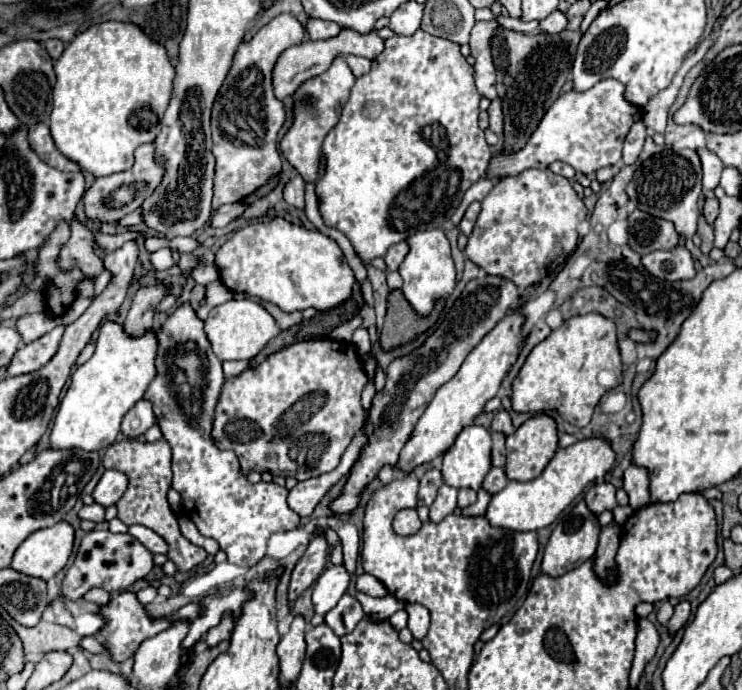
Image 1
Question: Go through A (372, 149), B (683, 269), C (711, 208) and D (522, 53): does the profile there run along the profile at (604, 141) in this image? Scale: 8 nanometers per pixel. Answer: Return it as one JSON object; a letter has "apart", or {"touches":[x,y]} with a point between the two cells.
{"A":{"touches":[490,162]},"B":"apart","C":"apart","D":{"touches":[533,131]}}

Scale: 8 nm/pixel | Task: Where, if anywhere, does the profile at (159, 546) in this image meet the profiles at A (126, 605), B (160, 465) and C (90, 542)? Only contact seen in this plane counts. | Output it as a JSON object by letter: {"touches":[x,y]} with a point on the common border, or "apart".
{"A":"apart","B":{"touches":[156,533]},"C":{"touches":[141,543]}}

